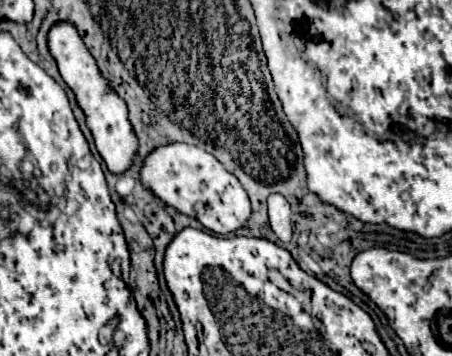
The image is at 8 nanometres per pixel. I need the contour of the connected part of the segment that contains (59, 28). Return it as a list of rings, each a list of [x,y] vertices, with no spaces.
[[[58,20],[48,32],[48,50],[50,50],[52,58],[56,60],[64,82],[74,92],[78,106],[82,108],[82,112],[86,116],[86,126],[90,128],[90,132],[94,136],[96,150],[104,158],[108,170],[112,174],[128,172],[138,154],[138,138],[128,120],[126,102],[114,92],[110,80],[102,76],[102,72],[100,72],[94,56],[88,52],[78,28],[68,20]]]

